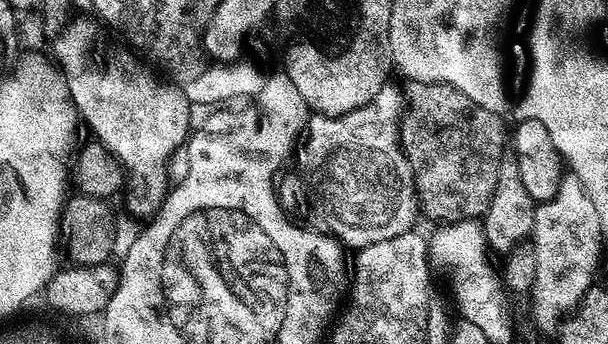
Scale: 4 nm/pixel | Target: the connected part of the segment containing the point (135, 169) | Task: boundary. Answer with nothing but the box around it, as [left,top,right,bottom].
[50,17,194,220]

